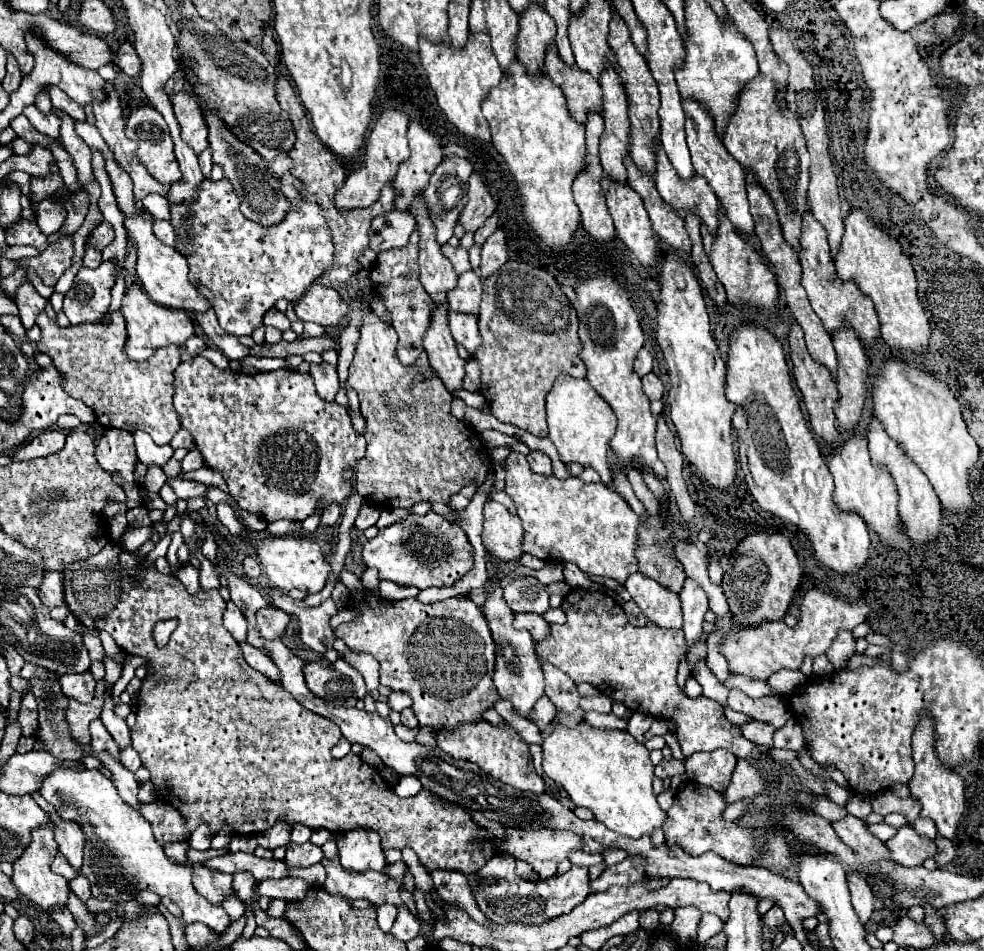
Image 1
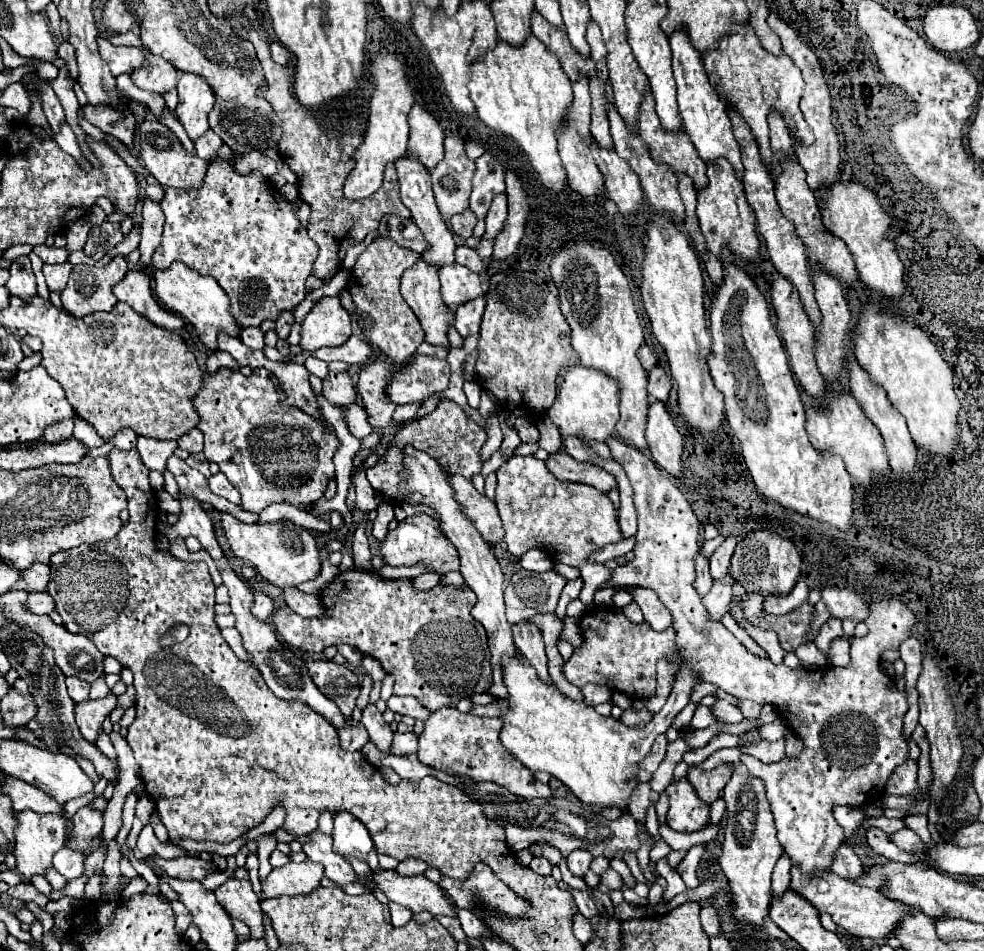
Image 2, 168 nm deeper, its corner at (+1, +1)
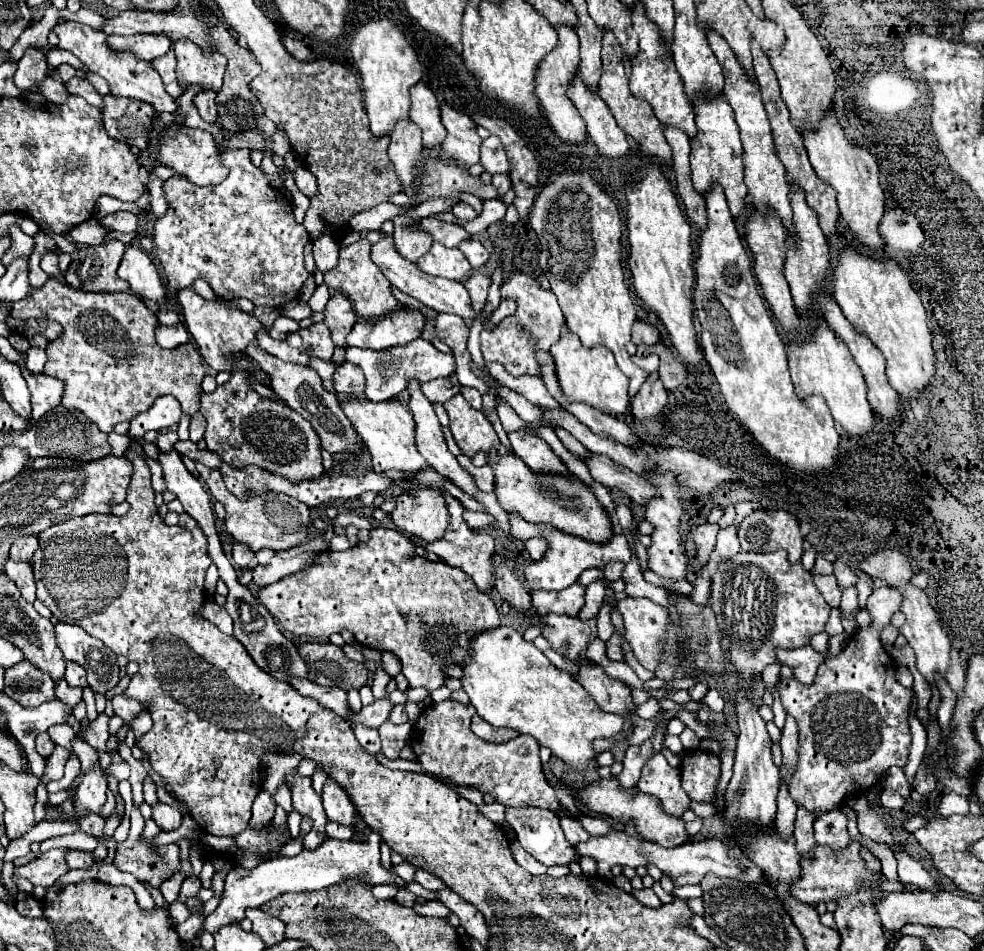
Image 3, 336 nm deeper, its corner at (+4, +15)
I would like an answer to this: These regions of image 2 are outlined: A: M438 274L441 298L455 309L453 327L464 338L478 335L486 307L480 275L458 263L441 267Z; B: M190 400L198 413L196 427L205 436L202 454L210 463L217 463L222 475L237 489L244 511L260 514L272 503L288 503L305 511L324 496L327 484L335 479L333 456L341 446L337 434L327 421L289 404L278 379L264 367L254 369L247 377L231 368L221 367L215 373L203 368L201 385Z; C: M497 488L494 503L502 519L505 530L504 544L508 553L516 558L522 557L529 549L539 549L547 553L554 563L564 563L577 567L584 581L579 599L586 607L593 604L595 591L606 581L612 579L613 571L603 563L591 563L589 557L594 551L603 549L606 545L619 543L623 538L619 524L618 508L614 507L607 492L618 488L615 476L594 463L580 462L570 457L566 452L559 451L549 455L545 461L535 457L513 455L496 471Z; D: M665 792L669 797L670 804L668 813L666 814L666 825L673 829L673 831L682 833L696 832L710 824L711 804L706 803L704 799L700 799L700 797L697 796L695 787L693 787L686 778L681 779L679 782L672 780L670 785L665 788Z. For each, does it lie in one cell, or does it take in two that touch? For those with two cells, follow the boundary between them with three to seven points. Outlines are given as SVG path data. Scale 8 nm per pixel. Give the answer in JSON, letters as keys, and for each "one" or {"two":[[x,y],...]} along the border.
{"A":{"two":[[484,295],[472,298],[455,309]]},"B":"one","C":{"two":[[544,462],[546,468],[560,480],[583,482],[586,485],[595,486],[606,493]]},"D":"one"}

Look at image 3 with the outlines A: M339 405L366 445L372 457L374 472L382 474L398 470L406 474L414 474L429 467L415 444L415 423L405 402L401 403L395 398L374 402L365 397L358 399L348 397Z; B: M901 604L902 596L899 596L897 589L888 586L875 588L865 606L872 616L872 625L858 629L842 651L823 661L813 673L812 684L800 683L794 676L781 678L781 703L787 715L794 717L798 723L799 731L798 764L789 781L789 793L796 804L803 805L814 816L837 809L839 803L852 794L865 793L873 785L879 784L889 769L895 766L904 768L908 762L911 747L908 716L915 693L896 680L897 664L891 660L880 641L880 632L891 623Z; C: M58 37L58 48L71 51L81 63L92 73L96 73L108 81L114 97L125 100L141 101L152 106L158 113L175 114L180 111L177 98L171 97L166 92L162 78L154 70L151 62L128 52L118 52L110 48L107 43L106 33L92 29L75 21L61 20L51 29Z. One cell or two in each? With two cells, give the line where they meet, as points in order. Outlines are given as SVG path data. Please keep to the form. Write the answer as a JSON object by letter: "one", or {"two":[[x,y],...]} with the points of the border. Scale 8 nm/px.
{"A":"one","B":"one","C":"one"}

